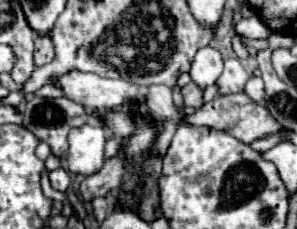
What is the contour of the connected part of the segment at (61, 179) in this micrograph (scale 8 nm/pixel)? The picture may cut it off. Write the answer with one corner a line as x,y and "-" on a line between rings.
58,168
58,170
50,172
50,184
52,184
52,188
54,188
54,190
58,190
58,192
66,192
66,188
70,186
68,172
66,172
66,170
62,170
62,168

